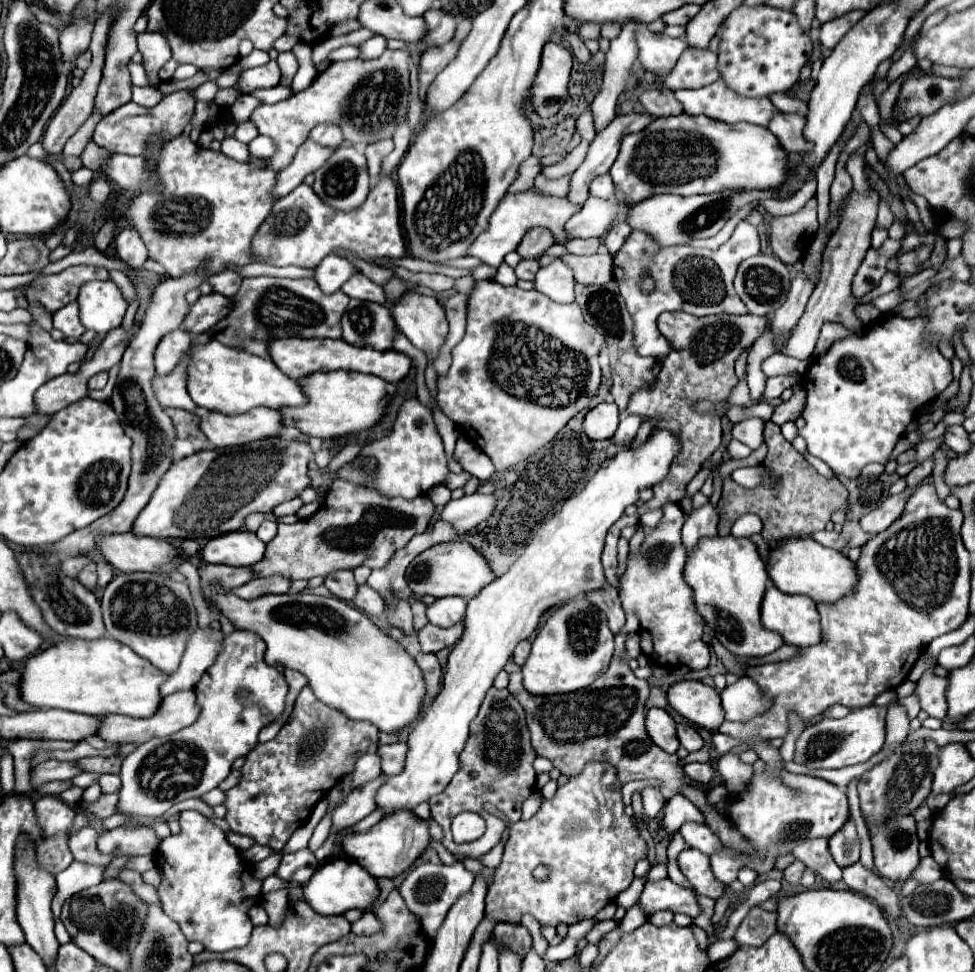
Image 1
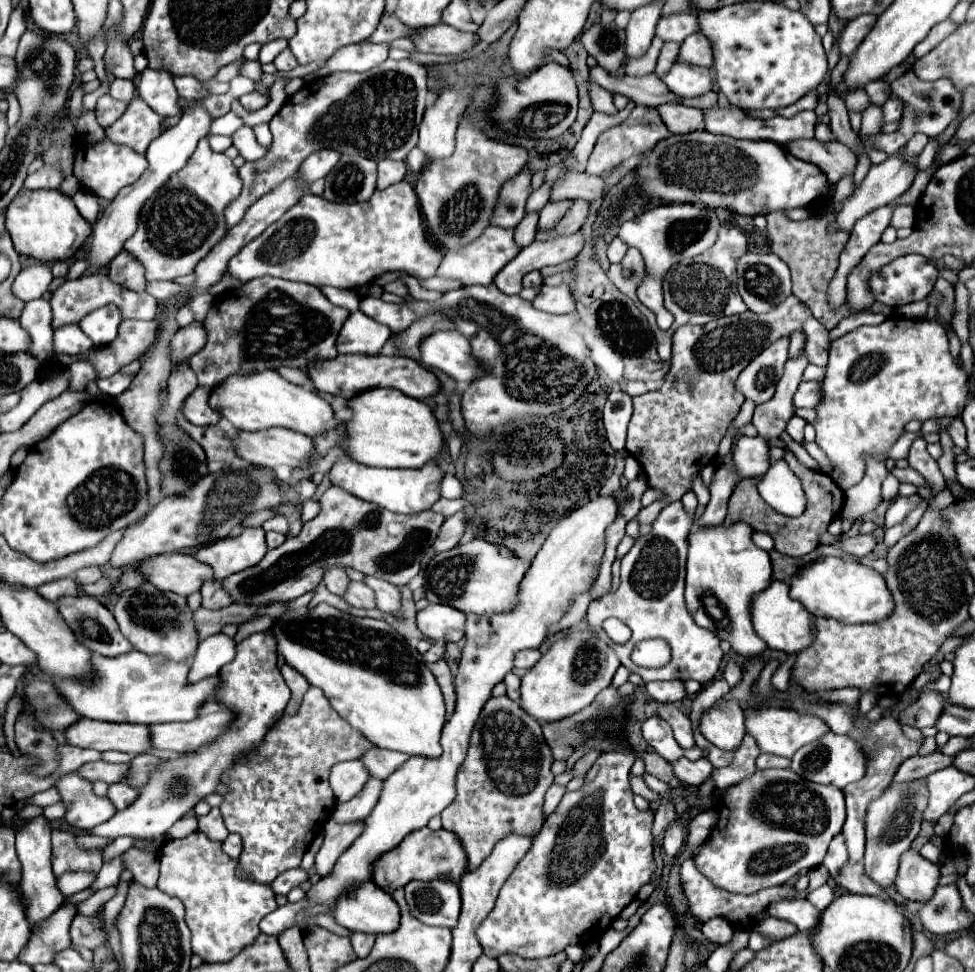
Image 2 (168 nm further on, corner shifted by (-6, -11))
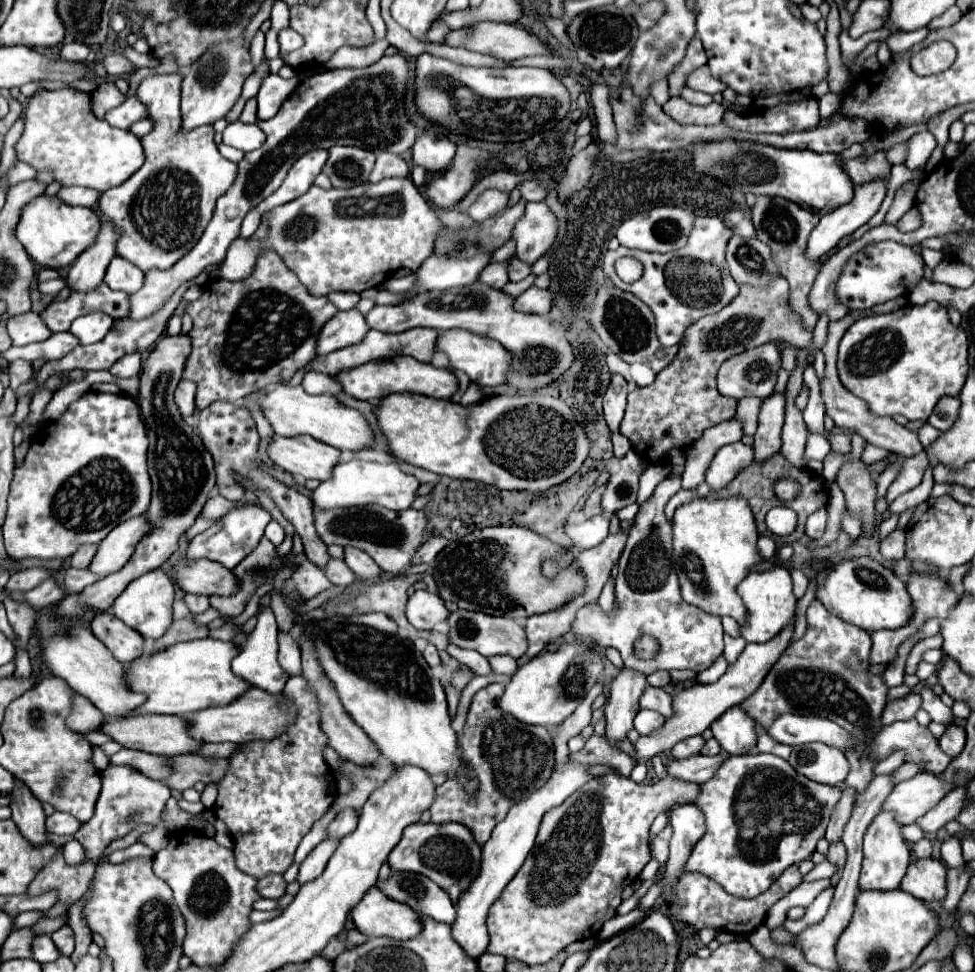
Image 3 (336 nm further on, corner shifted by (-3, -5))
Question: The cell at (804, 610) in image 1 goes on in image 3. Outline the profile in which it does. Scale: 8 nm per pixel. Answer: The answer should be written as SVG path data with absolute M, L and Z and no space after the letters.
M775 565L763 573L749 573L737 585L737 595L743 599L747 609L747 625L739 627L739 633L747 643L765 643L793 621L797 599L793 595L791 575L785 565Z

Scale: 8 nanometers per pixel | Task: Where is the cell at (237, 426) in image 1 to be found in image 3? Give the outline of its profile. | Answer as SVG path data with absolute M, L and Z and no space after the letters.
M273 437L269 457L275 465L301 479L331 479L333 467L341 459L341 451L313 437Z

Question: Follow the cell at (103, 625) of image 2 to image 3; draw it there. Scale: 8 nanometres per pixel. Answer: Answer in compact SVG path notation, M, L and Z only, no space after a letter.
M97 613L91 621L91 631L121 663L135 661L143 653L145 639L141 637L141 633L125 627L111 613Z

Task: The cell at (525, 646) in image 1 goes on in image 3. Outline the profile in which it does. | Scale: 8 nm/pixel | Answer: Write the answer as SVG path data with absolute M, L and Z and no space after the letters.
M453 609L449 613L447 625L449 625L449 643L463 647L463 649L475 649L485 657L511 655L519 659L527 649L527 637L525 637L523 627L517 621L509 621L507 617L489 617L485 613Z

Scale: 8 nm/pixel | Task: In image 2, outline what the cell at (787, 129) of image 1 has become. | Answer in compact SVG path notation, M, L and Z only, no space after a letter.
M814 137L812 139L796 139L796 141L788 143L786 149L794 157L816 165L826 175L828 183L832 183L832 185L836 185L842 175L854 173L854 167L858 161L856 155L838 141L824 143L824 141L816 141Z

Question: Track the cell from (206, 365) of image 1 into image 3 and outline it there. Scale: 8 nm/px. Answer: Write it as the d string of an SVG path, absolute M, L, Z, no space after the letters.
M285 383L271 385L267 397L263 399L263 411L265 417L271 421L275 435L281 437L311 435L317 441L323 441L331 447L337 447L341 451L351 451L351 453L371 447L375 443L375 433L363 413L359 413L353 407L345 407L343 403L339 403L337 397L309 395L301 389L301 385L297 387L289 387Z

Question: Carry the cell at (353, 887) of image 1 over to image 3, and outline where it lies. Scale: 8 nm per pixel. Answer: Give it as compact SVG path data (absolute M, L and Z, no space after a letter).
M371 887L365 897L351 909L351 917L357 929L371 937L409 939L421 933L421 915L409 909L405 903L383 897L377 887Z

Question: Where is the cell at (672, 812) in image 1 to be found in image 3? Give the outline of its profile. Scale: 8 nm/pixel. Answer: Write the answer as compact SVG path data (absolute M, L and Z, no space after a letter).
M667 825L651 841L651 857L657 859L659 865L663 865L669 859L669 839L671 839L671 827Z

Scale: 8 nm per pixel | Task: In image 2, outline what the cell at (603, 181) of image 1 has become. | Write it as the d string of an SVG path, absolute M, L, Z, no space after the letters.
M568 173L566 179L552 189L550 201L576 199L576 197L594 201L604 195L604 187L606 187L606 183L602 177L592 177L592 175L588 177L586 173Z

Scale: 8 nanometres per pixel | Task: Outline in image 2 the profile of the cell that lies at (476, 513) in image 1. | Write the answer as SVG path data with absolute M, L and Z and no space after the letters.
M462 511L446 517L444 525L440 527L438 539L434 543L436 553L442 553L442 551L448 551L448 549L456 547L462 539L464 531L466 531L466 525L468 525L468 519L466 519L466 513L462 513Z

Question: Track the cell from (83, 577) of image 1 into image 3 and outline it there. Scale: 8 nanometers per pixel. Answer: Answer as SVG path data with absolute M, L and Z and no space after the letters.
M81 545L81 549L77 549L77 553L69 559L71 567L77 567L77 569L87 569L91 559L95 557L97 553L97 545Z

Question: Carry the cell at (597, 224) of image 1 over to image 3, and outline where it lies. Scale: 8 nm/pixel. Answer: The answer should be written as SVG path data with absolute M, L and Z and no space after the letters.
M489 263L485 265L485 269L479 273L477 281L493 287L493 289L501 289L509 277L507 277L507 263Z

